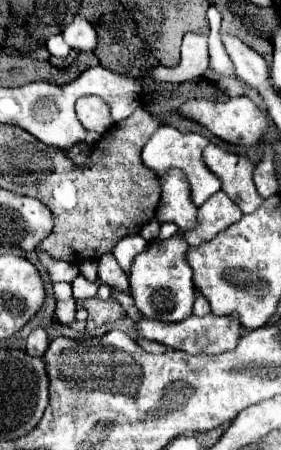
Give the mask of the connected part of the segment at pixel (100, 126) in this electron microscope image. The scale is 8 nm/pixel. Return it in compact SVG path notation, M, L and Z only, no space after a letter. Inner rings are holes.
M98 96L80 98L80 102L76 102L76 114L80 124L92 132L104 134L104 130L108 130L114 124L110 118L110 108Z

